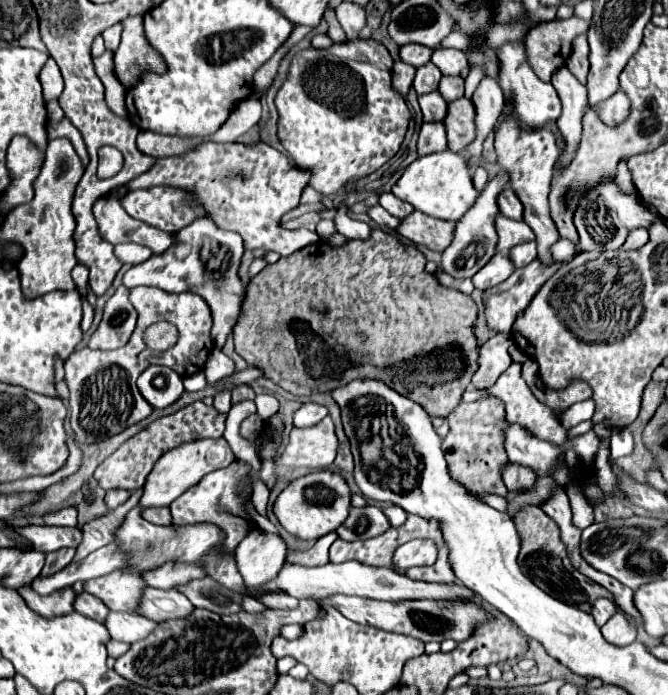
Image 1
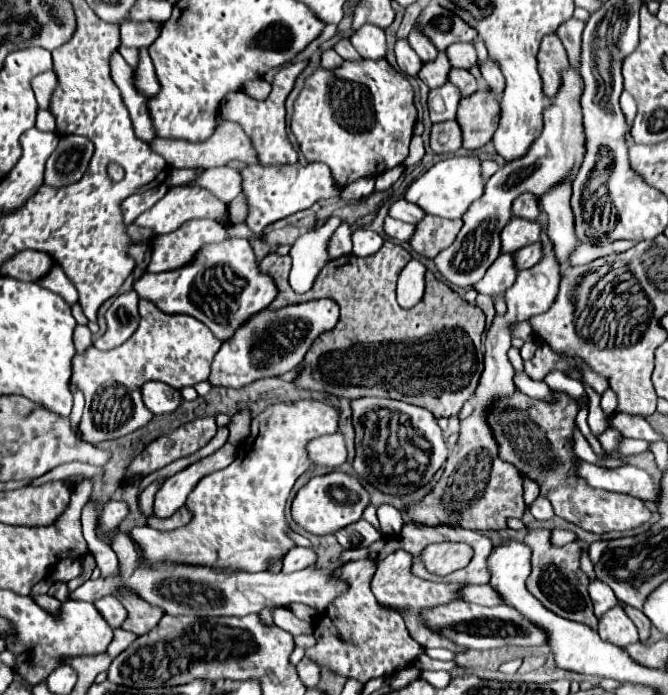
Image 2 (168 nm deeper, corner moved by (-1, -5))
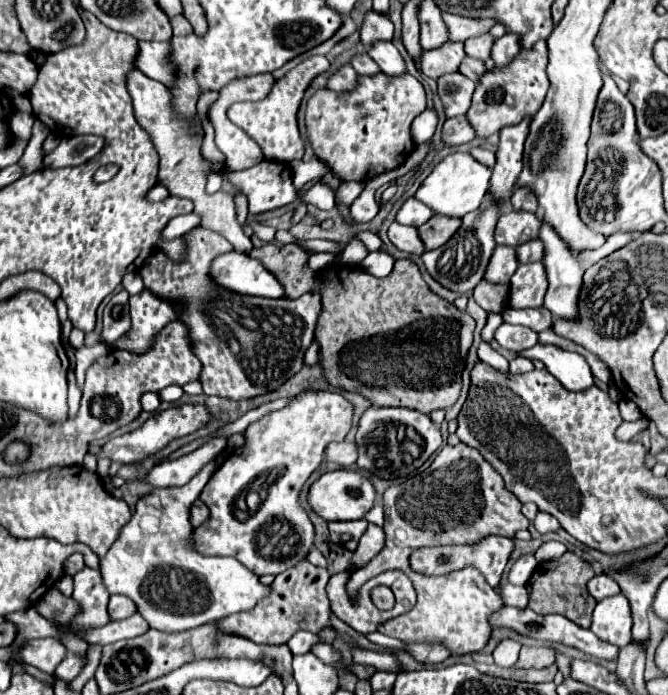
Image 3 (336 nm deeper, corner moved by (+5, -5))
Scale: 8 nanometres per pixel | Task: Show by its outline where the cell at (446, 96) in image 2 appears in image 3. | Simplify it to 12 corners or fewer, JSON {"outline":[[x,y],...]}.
{"outline":[[463,74],[437,80],[437,94],[447,118],[471,106],[475,82]]}

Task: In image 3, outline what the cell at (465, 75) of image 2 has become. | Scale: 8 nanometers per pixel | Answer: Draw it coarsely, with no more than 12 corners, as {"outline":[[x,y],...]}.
{"outline":[[465,58],[459,72],[477,82],[485,74],[481,60]]}

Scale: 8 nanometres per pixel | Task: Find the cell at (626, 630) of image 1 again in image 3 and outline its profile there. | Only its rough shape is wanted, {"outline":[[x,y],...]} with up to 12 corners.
{"outline":[[625,596],[597,602],[591,632],[615,646],[631,642]]}

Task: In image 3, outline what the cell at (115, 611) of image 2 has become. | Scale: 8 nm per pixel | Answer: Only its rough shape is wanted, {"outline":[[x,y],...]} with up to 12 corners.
{"outline":[[127,596],[109,598],[111,620],[135,614],[135,604]]}

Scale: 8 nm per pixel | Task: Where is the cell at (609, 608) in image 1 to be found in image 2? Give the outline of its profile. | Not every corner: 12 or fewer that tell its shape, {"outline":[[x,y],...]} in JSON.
{"outline":[[591,580],[589,596],[597,616],[619,604],[613,590],[601,580]]}

